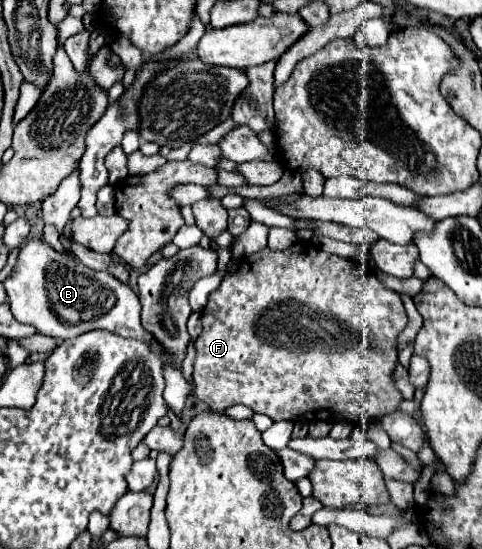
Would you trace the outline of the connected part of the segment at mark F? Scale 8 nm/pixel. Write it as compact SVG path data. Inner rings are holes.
M297 241L289 249L283 249L283 251L273 251L273 249L265 247L265 257L261 257L261 253L247 255L239 263L239 269L235 273L229 273L227 277L223 277L221 285L209 295L209 301L201 313L201 323L203 323L203 331L195 339L197 359L195 359L193 381L195 381L195 395L203 403L207 403L209 409L213 409L213 411L223 411L227 407L241 403L241 405L251 407L255 413L263 413L263 415L271 417L273 421L369 423L369 421L375 421L387 413L393 413L397 409L397 403L401 401L399 391L391 383L391 373L397 365L397 335L407 325L407 315L405 315L399 293L383 287L375 275L359 275L357 277L357 267L345 257L325 253L321 249L319 249L319 257L317 257L317 245L311 241ZM299 305L303 311L301 315L305 315L305 323L299 323ZM315 317L321 317L321 319L333 321L333 323L317 323Z

